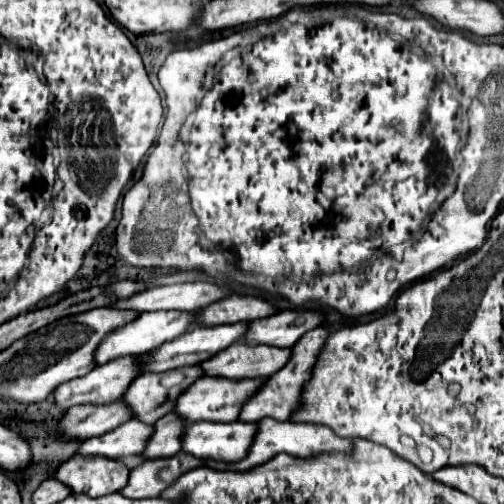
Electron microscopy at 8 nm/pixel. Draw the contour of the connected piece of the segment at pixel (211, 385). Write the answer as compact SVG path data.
M202 377L194 381L178 399L174 405L174 413L184 419L186 423L196 421L234 421L236 413L240 413L240 401L256 389L256 381L208 381L208 377Z

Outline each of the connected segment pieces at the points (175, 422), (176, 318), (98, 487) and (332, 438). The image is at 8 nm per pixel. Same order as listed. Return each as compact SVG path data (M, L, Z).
M172 413L160 417L154 423L154 433L150 435L146 449L138 455L142 461L150 459L162 459L162 457L172 457L174 453L180 451L180 429L184 429L184 421L178 417L172 417Z
M152 311L152 313L140 313L134 321L118 327L114 331L110 331L102 339L102 343L94 351L94 361L96 361L96 365L106 365L108 361L114 361L118 357L148 353L148 351L156 349L156 345L162 345L164 341L170 341L172 337L178 337L180 333L188 331L194 325L196 325L194 313L186 313L186 311Z
M70 457L58 467L54 479L70 487L74 495L102 497L122 489L128 473L124 463L110 457Z
M262 419L256 423L254 441L248 449L248 455L242 461L234 461L234 463L224 463L224 461L216 461L216 459L202 459L202 461L206 467L220 469L220 471L248 471L248 469L264 463L266 459L272 459L276 453L288 453L294 457L308 457L308 455L316 455L316 453L332 451L332 449L350 449L350 441L338 437L326 425L308 425L308 423Z

